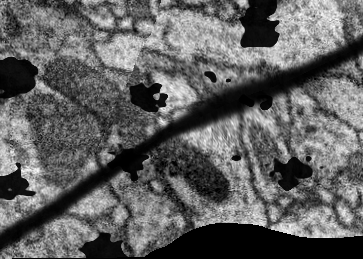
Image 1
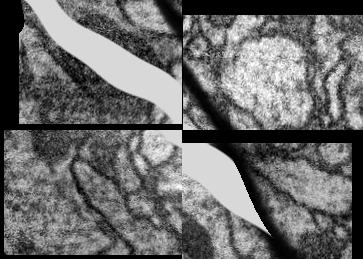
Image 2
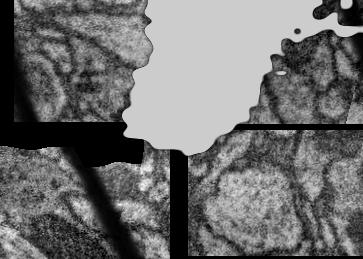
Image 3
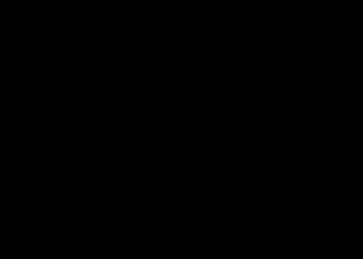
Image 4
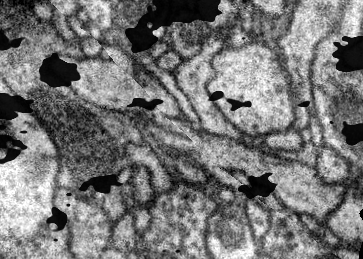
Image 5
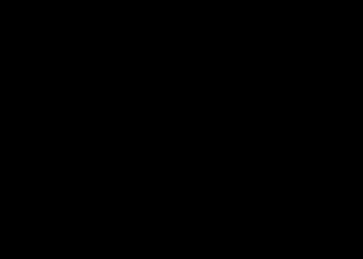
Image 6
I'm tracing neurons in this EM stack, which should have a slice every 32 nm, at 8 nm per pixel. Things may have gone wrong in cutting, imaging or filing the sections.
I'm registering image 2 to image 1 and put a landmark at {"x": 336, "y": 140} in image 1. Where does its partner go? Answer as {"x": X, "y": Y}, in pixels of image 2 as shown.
{"x": 292, "y": 220}

